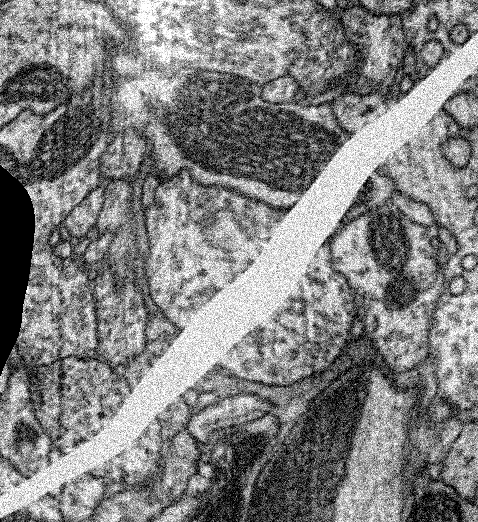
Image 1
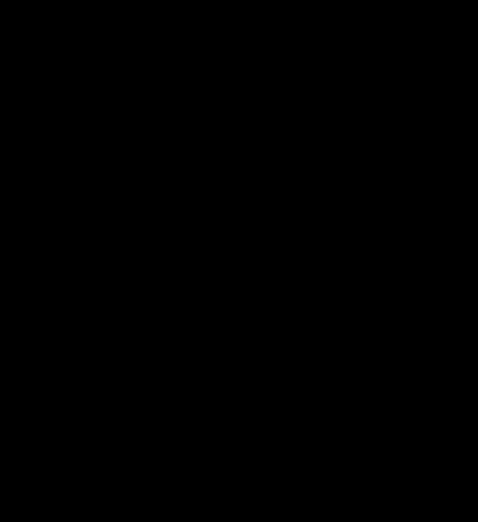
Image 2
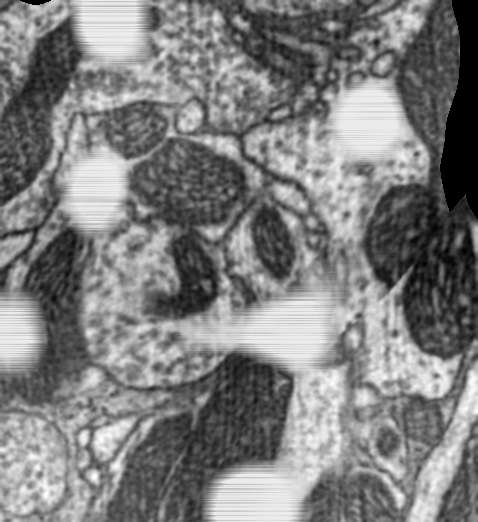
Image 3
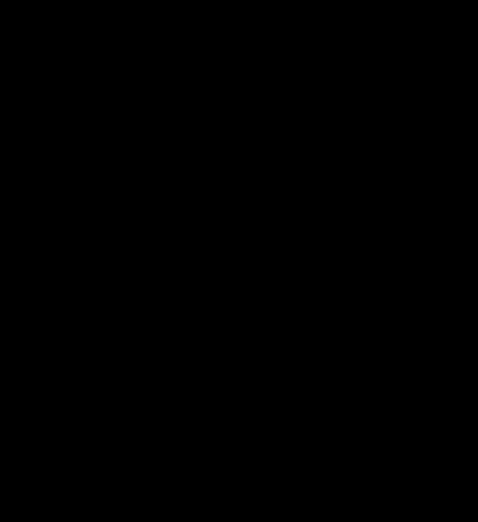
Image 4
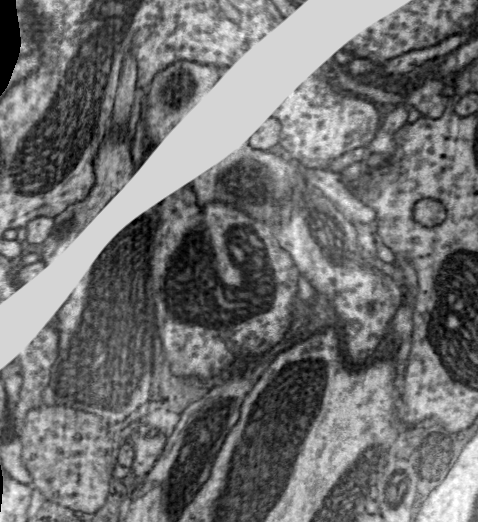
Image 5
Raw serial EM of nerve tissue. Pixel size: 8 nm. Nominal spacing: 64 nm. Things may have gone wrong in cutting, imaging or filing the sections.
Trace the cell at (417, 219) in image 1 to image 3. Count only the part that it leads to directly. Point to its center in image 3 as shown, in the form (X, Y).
(286, 194)

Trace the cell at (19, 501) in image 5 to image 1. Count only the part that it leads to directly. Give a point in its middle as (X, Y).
(22, 441)

